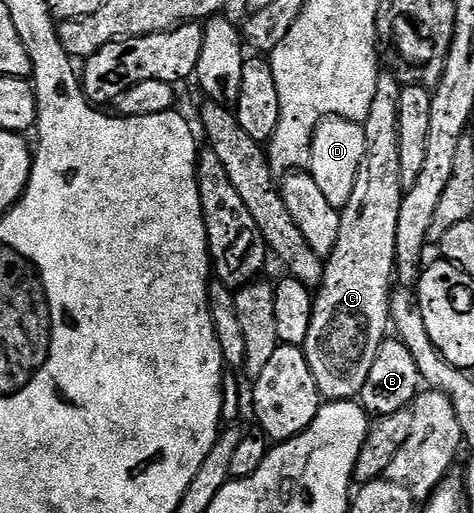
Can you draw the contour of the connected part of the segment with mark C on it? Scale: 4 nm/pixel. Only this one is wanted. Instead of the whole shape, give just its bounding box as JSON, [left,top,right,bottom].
[302,72,405,401]

